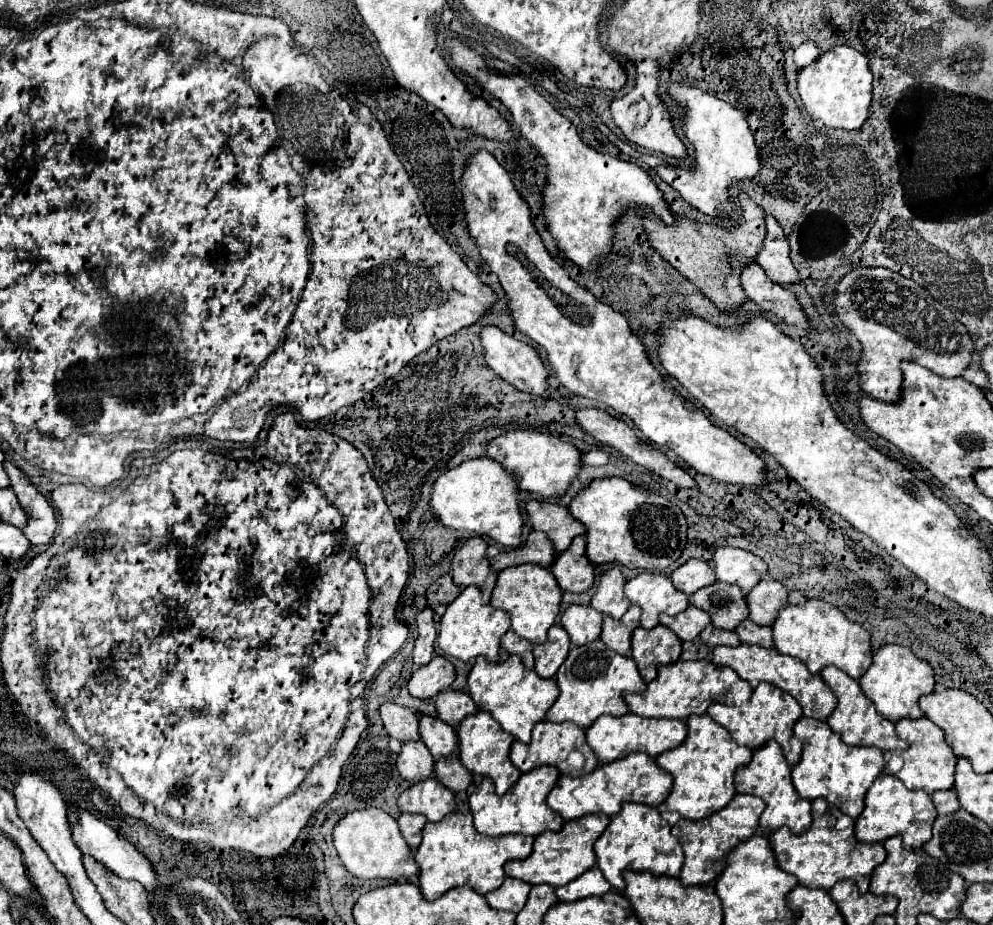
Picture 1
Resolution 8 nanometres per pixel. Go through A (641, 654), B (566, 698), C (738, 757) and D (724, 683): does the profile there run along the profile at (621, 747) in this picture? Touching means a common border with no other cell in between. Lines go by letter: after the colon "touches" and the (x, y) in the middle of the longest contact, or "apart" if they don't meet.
A: apart
B: touches (606, 714)
C: touches (680, 744)
D: touches (656, 717)

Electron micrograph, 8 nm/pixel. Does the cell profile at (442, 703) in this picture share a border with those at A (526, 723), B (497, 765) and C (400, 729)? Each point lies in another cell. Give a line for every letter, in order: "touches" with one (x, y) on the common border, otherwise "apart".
A: touches (473, 699)
B: touches (465, 717)
C: apart

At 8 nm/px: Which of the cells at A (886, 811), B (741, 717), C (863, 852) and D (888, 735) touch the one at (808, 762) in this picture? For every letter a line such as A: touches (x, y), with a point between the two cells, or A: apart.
A: touches (865, 795)
B: touches (799, 740)
C: touches (835, 806)
D: touches (850, 744)

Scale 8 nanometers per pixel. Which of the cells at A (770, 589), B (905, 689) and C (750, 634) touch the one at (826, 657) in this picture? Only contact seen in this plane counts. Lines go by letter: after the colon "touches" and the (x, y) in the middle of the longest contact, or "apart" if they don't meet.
A: touches (778, 613)
B: touches (869, 665)
C: touches (772, 636)

